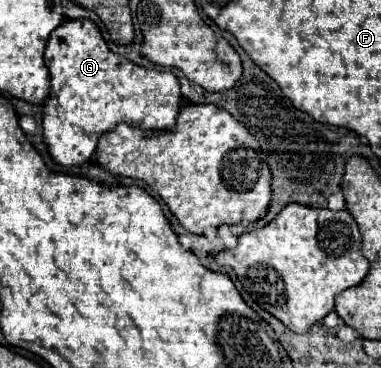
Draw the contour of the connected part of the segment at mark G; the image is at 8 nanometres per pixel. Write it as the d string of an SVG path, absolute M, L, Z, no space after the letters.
M92 19L64 21L48 39L44 53L50 71L50 95L44 103L44 141L60 165L82 165L94 151L100 135L126 123L142 129L172 129L180 111L180 83L170 71L144 69L112 53Z

